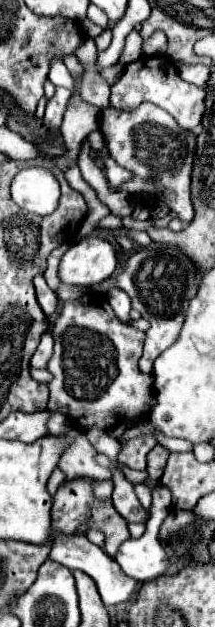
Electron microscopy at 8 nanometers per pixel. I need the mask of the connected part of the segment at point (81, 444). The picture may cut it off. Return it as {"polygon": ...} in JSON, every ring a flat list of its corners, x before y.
{"polygon":[[82,434,70,448,68,452,62,454,60,462,58,462,58,468,66,474,68,480,74,480,74,478,110,478,110,470,100,466,98,460,96,460,98,452,96,448,86,440,86,436]]}

